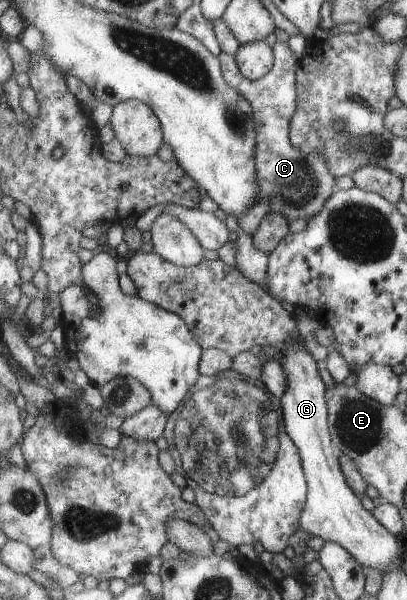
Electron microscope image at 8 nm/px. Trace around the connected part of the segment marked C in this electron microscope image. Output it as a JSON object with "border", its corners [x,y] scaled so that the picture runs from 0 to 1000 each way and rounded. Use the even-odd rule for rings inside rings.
{"border":[[[678,68],[671,75],[676,105],[668,118],[644,132],[614,135],[587,113],[577,93],[541,88],[548,128],[565,145],[585,148],[624,182],[634,238],[629,238],[629,292],[639,302],[634,333],[658,332],[661,352],[693,352],[708,368],[744,365],[752,370],[791,352],[806,328],[826,318],[826,297],[816,292],[801,262],[786,255],[744,258],[717,238],[713,212],[732,173],[727,108],[732,97],[708,77],[708,68]]]}

